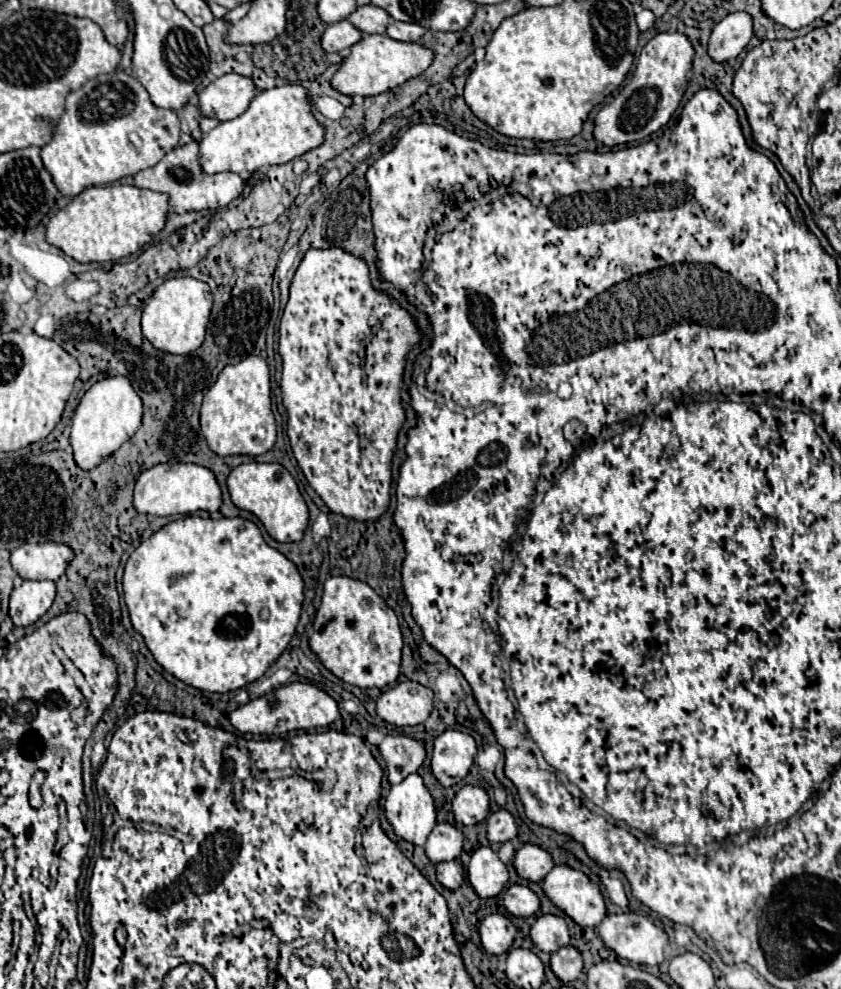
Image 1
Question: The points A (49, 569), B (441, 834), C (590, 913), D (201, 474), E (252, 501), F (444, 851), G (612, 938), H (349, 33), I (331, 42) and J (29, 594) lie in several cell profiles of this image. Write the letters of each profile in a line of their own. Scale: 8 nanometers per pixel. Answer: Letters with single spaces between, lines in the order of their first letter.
A
B F
C
D
E
G
H I
J

